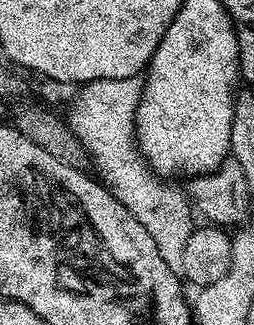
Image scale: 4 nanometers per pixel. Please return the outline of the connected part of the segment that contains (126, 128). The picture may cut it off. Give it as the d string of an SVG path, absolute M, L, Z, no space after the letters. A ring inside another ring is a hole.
M143 77L97 79L86 82L80 89L83 90L72 99L65 120L83 144L93 169L95 165L94 172L123 204L125 211L149 231L153 243L157 243L157 251L161 251L161 259L173 267L182 266L185 246L197 221L188 194L174 189L170 180L158 177L139 154L139 144L135 141L135 112L143 94Z

